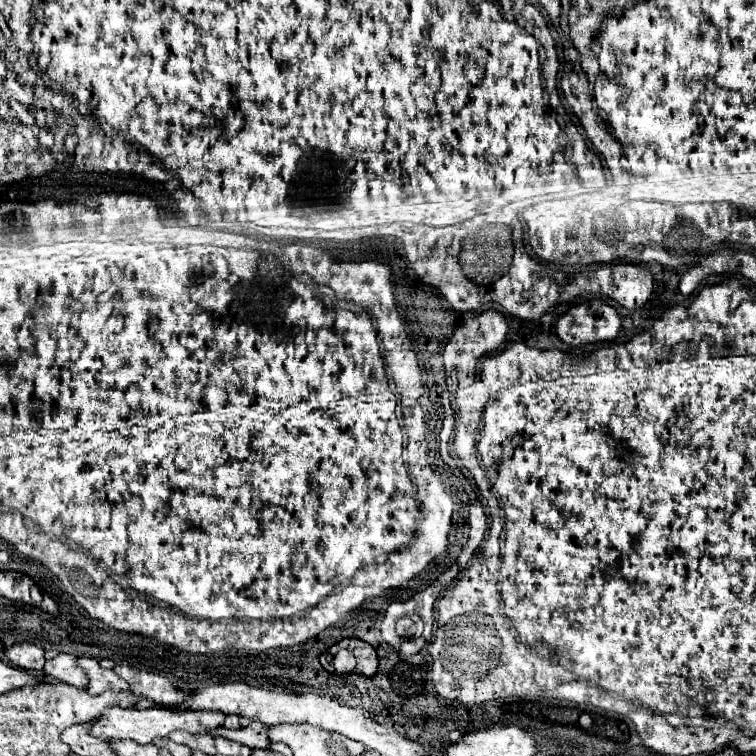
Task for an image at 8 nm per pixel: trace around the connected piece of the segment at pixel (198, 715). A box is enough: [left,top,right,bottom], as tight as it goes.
[91,708,225,744]

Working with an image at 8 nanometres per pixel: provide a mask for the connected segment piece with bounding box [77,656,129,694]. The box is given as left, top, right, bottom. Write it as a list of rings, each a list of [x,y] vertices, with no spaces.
[[[79,656],[77,664],[87,674],[87,680],[89,680],[87,682],[87,692],[89,694],[101,694],[103,690],[125,690],[125,692],[129,692],[129,684],[121,676],[117,676],[113,670],[101,668],[97,660]]]

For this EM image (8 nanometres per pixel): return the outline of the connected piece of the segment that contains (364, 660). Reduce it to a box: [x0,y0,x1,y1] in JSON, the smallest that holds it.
[337,638,377,676]

